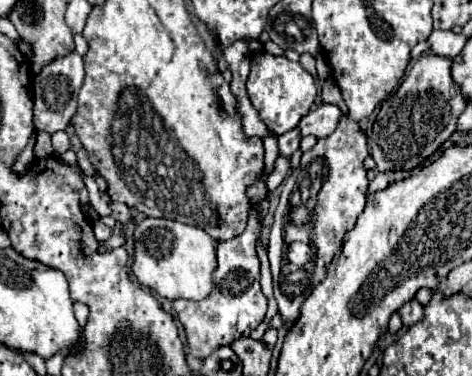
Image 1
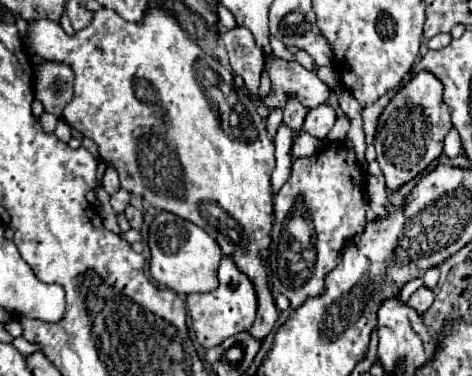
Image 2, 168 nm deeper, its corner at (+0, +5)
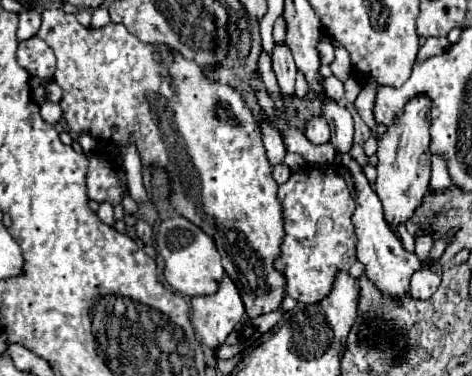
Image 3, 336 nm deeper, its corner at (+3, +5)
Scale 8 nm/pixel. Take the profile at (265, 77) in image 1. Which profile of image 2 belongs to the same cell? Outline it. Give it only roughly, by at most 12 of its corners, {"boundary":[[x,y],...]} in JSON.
{"boundary":[[266,54],[268,110],[290,98],[310,110],[332,92],[296,60]]}

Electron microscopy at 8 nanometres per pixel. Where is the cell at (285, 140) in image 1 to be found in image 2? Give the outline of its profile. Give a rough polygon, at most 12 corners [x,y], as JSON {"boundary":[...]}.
{"boundary":[[286,102],[284,124],[300,130],[306,108],[300,102]]}

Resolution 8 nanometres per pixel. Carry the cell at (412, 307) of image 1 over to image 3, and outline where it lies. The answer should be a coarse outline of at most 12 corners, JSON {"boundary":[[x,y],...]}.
{"boundary":[[431,268],[413,274],[409,294],[427,300],[441,284]]}

